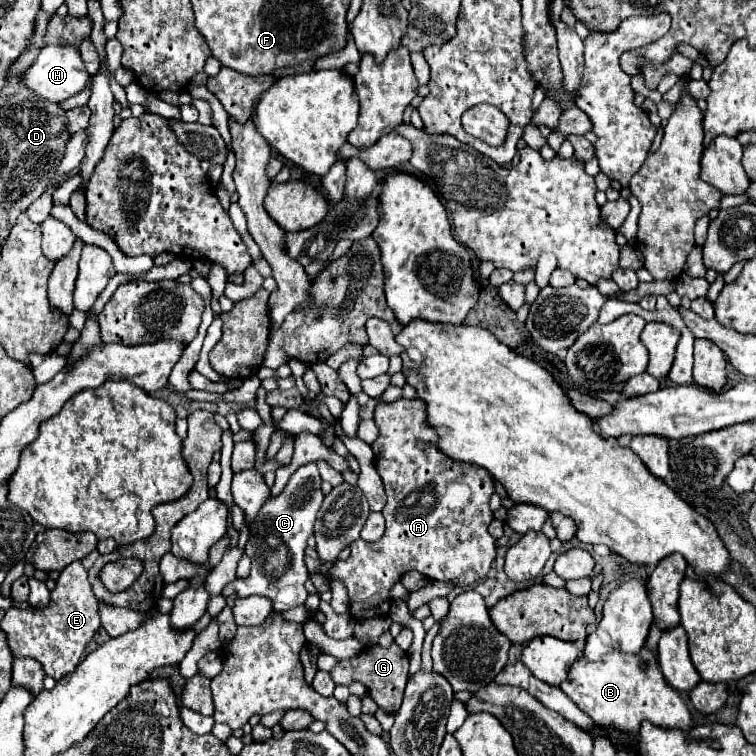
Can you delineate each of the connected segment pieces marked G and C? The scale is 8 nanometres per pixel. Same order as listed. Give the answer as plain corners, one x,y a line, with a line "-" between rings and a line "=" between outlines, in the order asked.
392,643
390,647
374,645
352,659
342,659
330,671
330,675
336,685
350,685
352,681
362,681
368,687
368,695
378,703
378,707
388,713
396,713
400,709
402,693
408,681
408,653
402,651
396,643
=
308,463
296,469
296,473
290,477
288,485
284,487
284,491
276,497
270,497
262,509
258,511
254,523
250,525
250,541
246,543
246,555
252,559
252,571
248,577
244,579
236,579
232,583
228,583
222,591
224,597
246,597
246,591
254,593
254,595
266,595
270,597
270,601
274,603
274,611
288,611
292,607
298,607
306,601
308,591
304,589
304,581
308,579
308,569
304,563
304,549
308,545
308,539
314,535
314,521
316,521
316,513
324,501
324,493
320,489
322,479
318,473
316,463

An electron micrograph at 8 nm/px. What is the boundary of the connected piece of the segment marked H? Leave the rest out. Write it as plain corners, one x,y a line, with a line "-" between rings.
54,45
42,47
36,61
20,75
20,83
26,89
38,93
40,97
52,103
60,103
62,99
68,99
80,93
86,87
86,81
88,81
88,71
84,67
80,51
74,47
54,47

